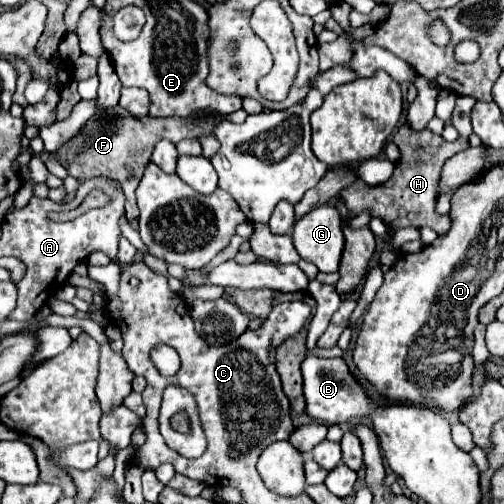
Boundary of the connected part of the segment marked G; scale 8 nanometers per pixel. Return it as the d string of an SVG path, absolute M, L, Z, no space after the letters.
M325 205L303 215L293 227L293 243L301 259L315 263L319 271L337 271L345 245L339 209Z

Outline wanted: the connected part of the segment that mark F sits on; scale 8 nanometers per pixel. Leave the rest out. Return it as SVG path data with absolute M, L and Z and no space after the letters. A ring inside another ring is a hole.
M115 107L115 119L113 119L113 111L109 111L109 115L91 117L91 121L71 141L67 141L55 153L55 157L59 163L65 163L65 169L69 171L69 175L77 179L87 179L87 177L97 177L97 175L107 175L107 177L117 179L125 193L125 211L131 213L131 219L133 219L139 215L139 207L135 203L135 189L143 177L147 163L151 161L151 153L157 141L167 137L171 143L179 143L181 139L211 135L215 123L217 119L213 117L207 117L203 121L193 121L185 117L183 119L181 117L133 119L131 115L125 115L121 107Z

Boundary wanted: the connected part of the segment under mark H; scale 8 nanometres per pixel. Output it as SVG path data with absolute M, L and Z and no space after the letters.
M409 125L399 127L399 131L393 135L393 143L401 149L401 159L397 161L397 169L393 177L377 187L367 187L361 181L353 181L347 185L339 197L347 201L347 209L355 215L361 211L369 211L371 217L379 217L387 225L387 237L385 243L391 243L391 237L401 227L431 227L438 235L446 234L450 227L448 215L439 215L435 211L437 197L439 197L439 179L443 163L453 157L455 153L469 147L467 137L459 137L457 141L449 143L441 135L433 135L429 129L423 129L419 133L411 131Z

